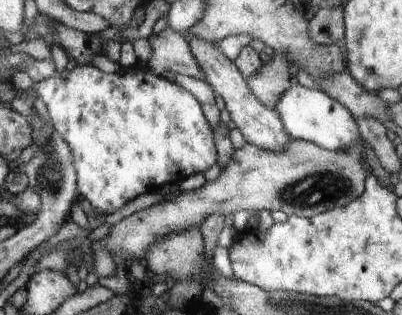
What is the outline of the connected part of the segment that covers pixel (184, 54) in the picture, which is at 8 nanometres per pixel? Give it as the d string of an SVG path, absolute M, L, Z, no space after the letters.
M170 27L148 38L152 47L152 58L148 67L158 76L166 72L181 74L198 80L204 80L205 76L198 59L192 54L190 43L184 34L180 34Z

